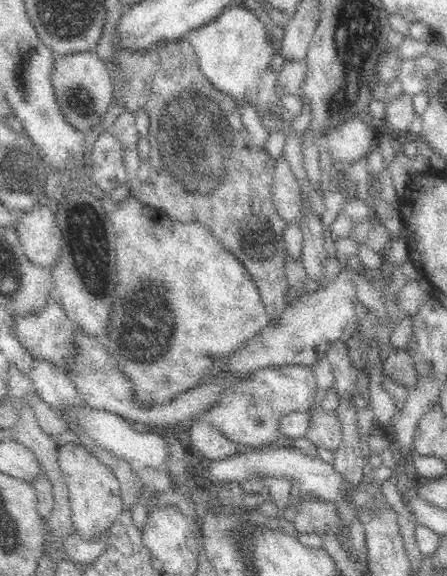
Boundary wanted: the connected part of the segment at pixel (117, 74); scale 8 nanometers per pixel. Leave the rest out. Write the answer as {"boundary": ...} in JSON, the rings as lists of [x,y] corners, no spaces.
{"boundary":[[[118,23],[113,31],[114,37],[111,38],[112,55],[108,59],[103,59],[106,69],[110,74],[112,84],[111,103],[115,103],[121,111],[127,111],[132,115],[145,109],[146,103],[150,99],[153,91],[153,81],[156,71],[160,65],[158,53],[153,48],[138,49],[138,51],[129,51],[123,45],[117,43]]]}

